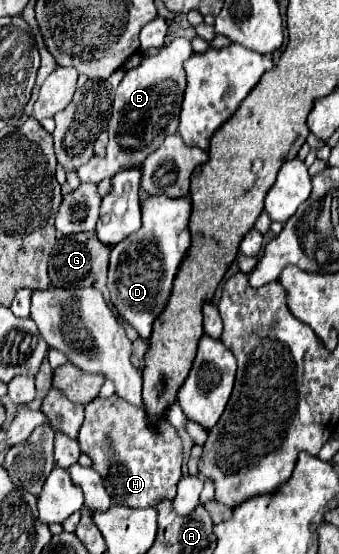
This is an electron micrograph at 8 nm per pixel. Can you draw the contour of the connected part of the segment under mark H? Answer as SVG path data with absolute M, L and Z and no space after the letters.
M118 396L96 398L86 406L86 418L78 434L78 442L84 454L90 456L92 468L102 476L106 492L110 494L114 504L126 508L154 508L160 500L174 500L176 484L180 480L182 466L182 444L176 430L168 424L168 420L158 422L158 430L150 430L146 426L144 406L136 408Z

